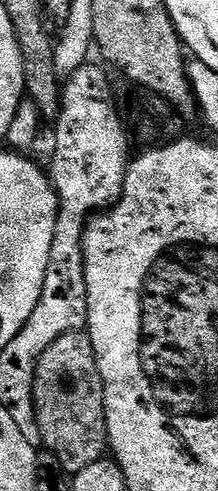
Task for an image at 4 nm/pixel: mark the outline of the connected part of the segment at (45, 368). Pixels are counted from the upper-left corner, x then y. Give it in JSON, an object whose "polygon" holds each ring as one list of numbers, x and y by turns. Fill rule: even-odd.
{"polygon":[[86,332,61,335,61,339,52,343,45,355,41,355,33,383,33,399,42,448,57,457,64,474,80,473,89,467,89,463,104,460,109,446,103,380,93,343]]}

